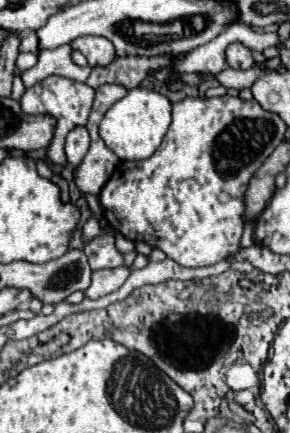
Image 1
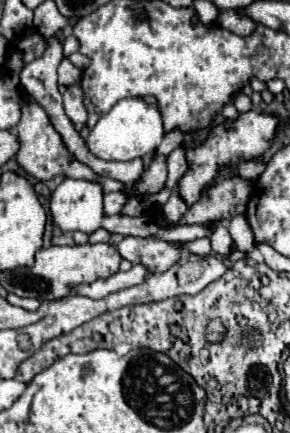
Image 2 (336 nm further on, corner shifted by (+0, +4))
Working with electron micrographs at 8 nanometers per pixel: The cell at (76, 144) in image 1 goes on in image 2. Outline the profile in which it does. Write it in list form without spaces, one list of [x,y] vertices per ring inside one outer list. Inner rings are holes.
[[[72,83],[72,85],[66,87],[64,111],[66,111],[66,115],[70,117],[70,121],[74,123],[76,129],[80,129],[86,123],[86,109],[84,109],[84,101],[82,101],[80,83]]]

